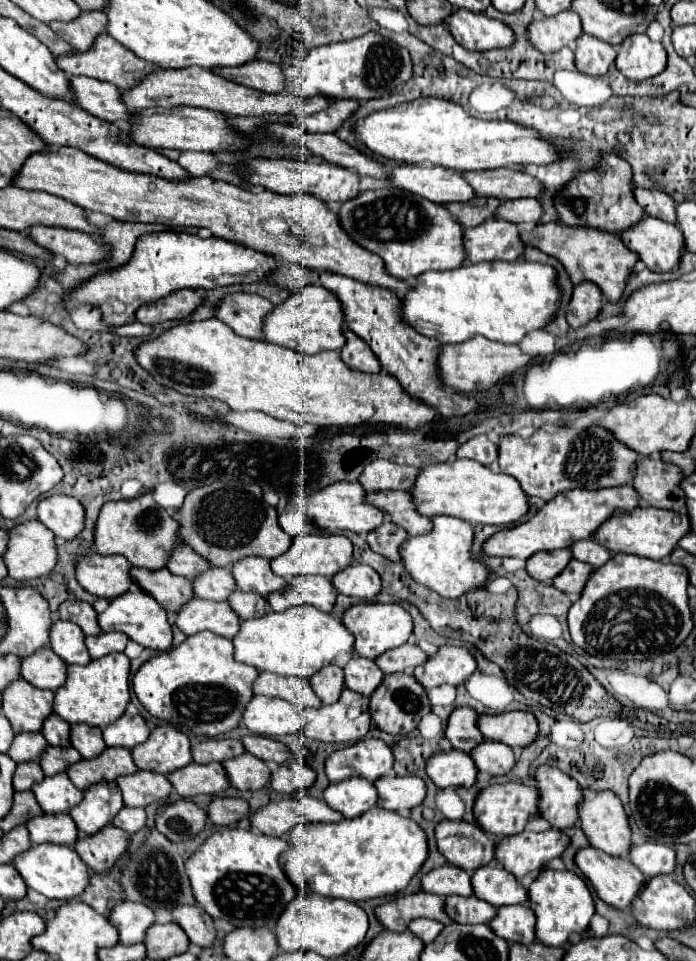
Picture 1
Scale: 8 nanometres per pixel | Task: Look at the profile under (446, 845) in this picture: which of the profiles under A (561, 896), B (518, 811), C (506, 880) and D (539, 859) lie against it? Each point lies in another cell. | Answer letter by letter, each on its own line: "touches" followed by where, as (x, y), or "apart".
A: apart
B: touches (484, 830)
C: touches (481, 866)
D: touches (493, 849)

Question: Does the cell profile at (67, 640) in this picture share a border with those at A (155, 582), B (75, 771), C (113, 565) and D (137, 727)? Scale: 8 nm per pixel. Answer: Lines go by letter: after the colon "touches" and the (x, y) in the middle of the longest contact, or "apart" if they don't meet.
A: apart
B: apart
C: apart
D: apart

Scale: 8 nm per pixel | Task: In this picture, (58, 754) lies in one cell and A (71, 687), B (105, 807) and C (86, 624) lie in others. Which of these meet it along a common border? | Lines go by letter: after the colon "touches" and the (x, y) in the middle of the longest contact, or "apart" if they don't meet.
A: apart
B: apart
C: apart

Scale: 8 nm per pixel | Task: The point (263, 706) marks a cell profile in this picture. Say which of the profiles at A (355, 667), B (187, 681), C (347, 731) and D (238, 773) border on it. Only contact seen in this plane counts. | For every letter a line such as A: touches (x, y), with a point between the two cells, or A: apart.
A: apart
B: touches (244, 708)
C: touches (304, 721)
D: apart

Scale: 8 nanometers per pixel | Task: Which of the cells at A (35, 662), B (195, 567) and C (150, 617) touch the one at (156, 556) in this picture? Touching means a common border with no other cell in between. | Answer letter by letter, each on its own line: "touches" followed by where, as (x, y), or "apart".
A: apart
B: touches (169, 553)
C: apart

